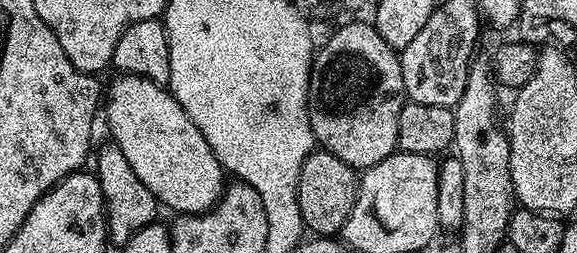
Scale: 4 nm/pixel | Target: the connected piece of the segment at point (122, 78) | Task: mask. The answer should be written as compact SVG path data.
M135 74L117 75L118 79L110 86L110 91L104 94L104 118L110 129L113 145L124 152L128 165L136 171L136 176L144 183L144 188L152 192L152 196L159 203L162 202L168 209L178 214L202 214L217 206L224 189L224 171L220 160L212 152L208 140L200 136L200 128L192 124L188 112L180 108L180 104L165 85L141 78Z

